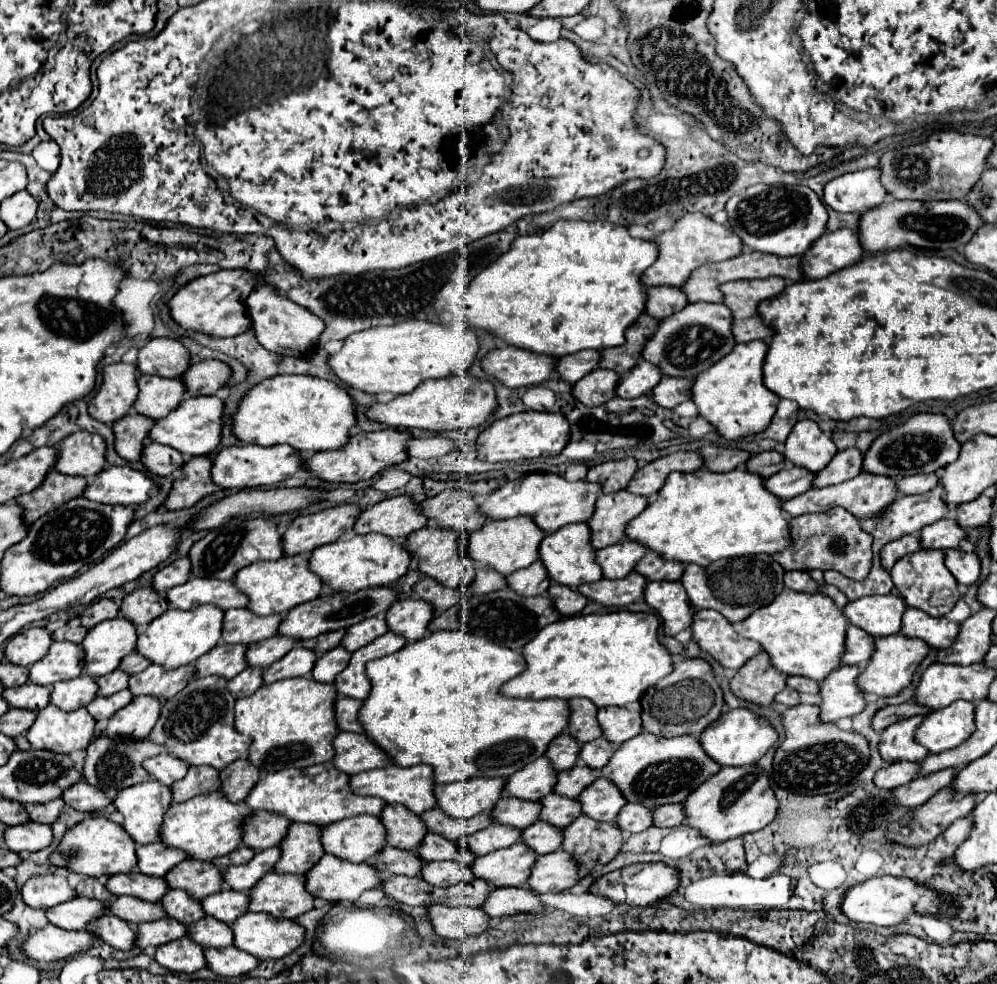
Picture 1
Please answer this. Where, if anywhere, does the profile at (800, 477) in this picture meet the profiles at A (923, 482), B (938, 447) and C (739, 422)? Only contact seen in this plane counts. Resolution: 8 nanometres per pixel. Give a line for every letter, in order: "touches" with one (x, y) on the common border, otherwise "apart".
A: apart
B: apart
C: apart

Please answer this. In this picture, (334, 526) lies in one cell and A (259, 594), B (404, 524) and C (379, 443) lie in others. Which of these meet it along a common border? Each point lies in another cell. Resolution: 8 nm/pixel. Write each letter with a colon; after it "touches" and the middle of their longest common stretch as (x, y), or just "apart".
A: touches (295, 554)
B: touches (355, 522)
C: apart

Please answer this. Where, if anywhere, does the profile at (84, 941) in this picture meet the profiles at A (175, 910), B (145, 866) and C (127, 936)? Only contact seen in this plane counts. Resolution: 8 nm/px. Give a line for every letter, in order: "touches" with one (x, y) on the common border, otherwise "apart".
A: apart
B: apart
C: touches (91, 933)

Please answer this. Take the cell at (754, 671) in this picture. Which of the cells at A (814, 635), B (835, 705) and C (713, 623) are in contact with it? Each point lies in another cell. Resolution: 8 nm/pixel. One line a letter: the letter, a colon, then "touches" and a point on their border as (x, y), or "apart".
A: touches (772, 663)
B: apart
C: touches (746, 661)

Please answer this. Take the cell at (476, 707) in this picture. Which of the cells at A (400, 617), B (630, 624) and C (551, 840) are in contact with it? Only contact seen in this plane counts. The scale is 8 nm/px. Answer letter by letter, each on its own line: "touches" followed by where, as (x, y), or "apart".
A: touches (418, 639)
B: touches (526, 697)
C: apart

